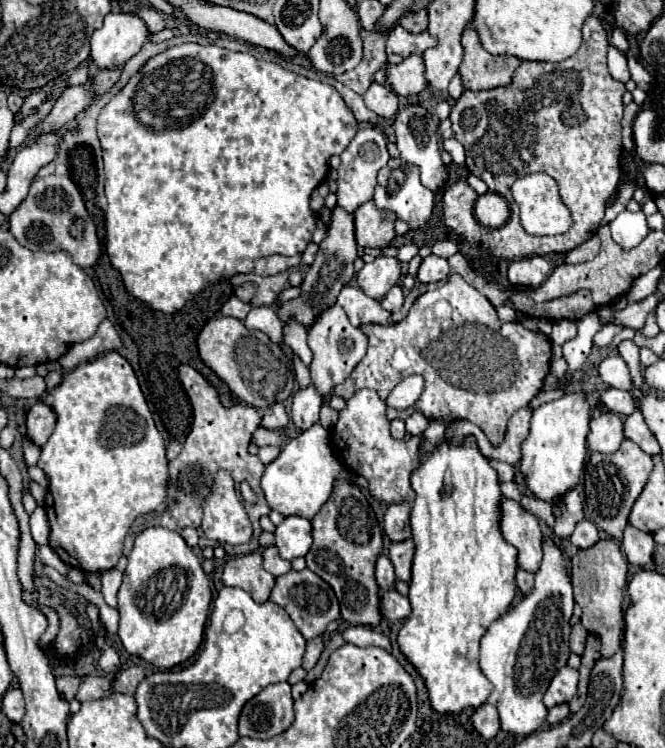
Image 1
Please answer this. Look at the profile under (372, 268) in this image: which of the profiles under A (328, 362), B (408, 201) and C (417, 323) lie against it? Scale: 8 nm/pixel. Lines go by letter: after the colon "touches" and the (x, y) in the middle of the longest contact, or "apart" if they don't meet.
A: apart
B: apart
C: apart

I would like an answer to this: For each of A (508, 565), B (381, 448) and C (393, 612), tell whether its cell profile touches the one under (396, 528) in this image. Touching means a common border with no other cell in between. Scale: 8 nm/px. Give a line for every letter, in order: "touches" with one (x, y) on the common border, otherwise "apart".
A: touches (409, 522)
B: touches (400, 501)
C: apart

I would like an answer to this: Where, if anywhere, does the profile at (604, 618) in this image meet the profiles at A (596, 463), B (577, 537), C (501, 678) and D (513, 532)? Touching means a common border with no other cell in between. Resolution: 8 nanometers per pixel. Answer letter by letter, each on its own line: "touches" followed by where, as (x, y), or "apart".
A: touches (611, 538)
B: touches (591, 545)
C: touches (572, 587)
D: apart

